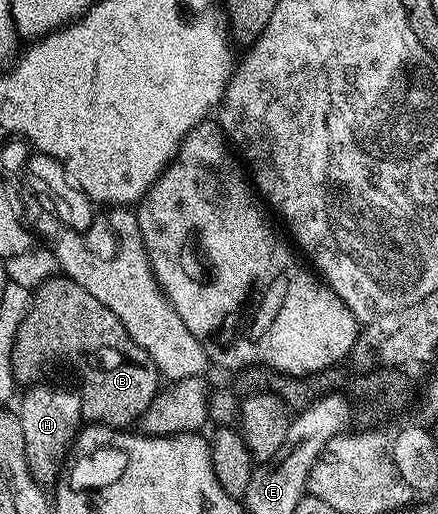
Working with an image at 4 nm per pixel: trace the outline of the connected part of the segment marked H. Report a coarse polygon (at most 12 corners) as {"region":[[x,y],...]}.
{"region":[[33,384],[19,413],[27,464],[56,487],[83,429],[76,389]]}

